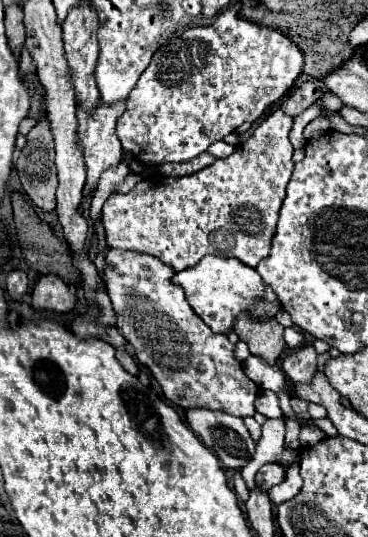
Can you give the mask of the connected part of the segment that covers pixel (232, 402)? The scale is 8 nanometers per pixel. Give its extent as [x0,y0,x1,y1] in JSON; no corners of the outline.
[103,249,259,417]

